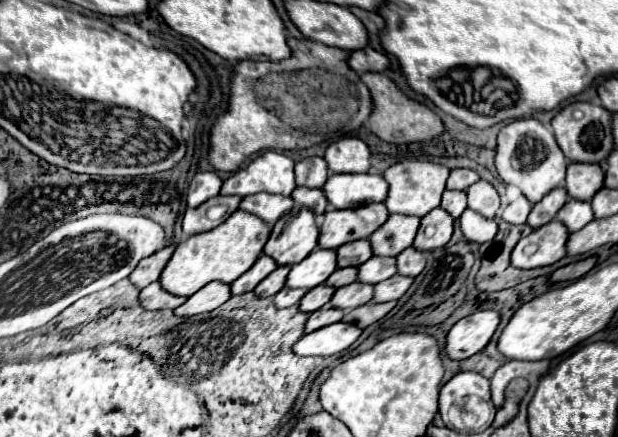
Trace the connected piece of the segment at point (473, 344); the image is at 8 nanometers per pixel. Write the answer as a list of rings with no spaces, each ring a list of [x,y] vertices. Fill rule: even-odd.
[[[493,309],[475,311],[463,317],[447,333],[447,343],[445,343],[447,357],[463,361],[483,351],[489,339],[493,337],[497,325],[499,325],[499,313]]]

